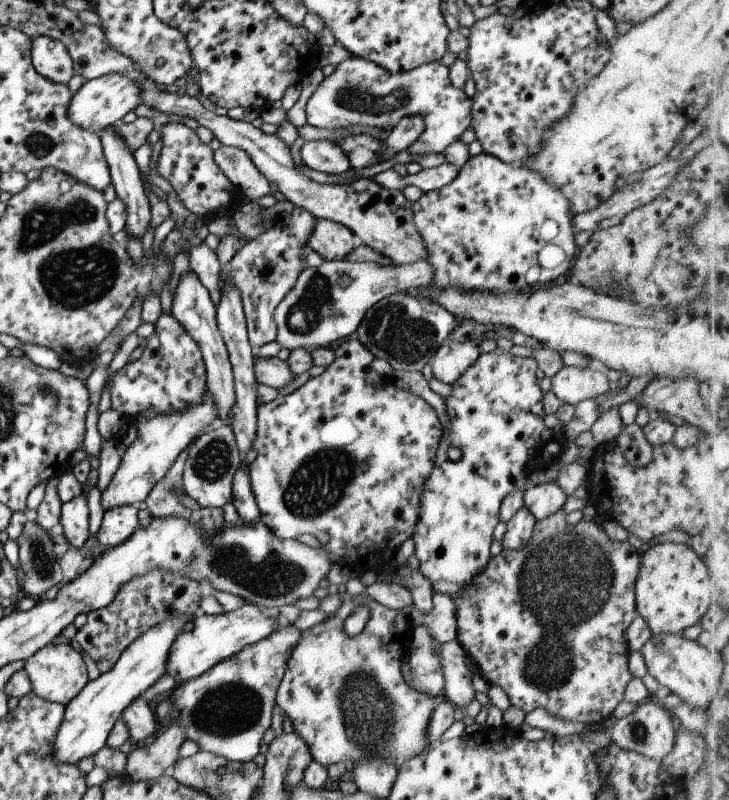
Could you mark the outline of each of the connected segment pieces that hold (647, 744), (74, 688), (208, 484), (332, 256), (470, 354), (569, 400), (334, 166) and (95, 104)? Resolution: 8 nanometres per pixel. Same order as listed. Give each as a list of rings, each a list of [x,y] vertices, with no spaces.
[[[651,696],[637,705],[629,715],[617,719],[617,722],[608,728],[610,740],[619,748],[638,752],[641,756],[656,760],[658,763],[671,752],[675,732],[676,723],[673,716]]]
[[[63,643],[46,644],[24,660],[23,669],[28,676],[33,694],[41,700],[61,704],[61,706],[65,706],[72,698],[75,698],[88,681],[81,654]]]
[[[223,424],[215,430],[200,434],[187,450],[181,484],[183,492],[201,507],[220,508],[232,495],[232,482],[241,460],[231,429]]]
[[[315,218],[305,244],[307,250],[315,252],[324,261],[343,261],[358,243],[352,232],[342,224]]]
[[[446,340],[431,359],[432,376],[451,385],[457,382],[457,378],[477,360],[479,355],[478,344],[475,342]]]
[[[562,366],[550,380],[550,391],[562,402],[575,406],[579,402],[597,398],[609,389],[603,369],[596,367]]]
[[[304,141],[299,148],[304,166],[326,174],[339,174],[350,169],[347,154],[333,141]]]
[[[105,74],[96,79],[85,81],[71,96],[67,108],[69,122],[73,122],[79,128],[90,130],[99,136],[99,132],[109,125],[118,124],[129,110],[133,110],[141,103],[139,88],[135,82],[131,82],[123,74]]]

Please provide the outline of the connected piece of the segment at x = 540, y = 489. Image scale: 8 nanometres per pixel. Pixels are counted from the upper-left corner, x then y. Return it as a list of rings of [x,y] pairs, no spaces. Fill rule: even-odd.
[[[545,482],[524,490],[522,501],[533,520],[539,522],[565,506],[566,498],[556,482]]]

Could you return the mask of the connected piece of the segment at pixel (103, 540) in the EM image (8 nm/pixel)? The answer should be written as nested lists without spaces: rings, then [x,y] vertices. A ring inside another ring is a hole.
[[[119,506],[103,512],[100,526],[95,538],[97,544],[111,548],[125,542],[139,526],[137,522],[137,506]]]

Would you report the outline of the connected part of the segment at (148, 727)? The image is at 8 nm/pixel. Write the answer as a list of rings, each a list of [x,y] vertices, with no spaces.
[[[137,696],[135,700],[123,712],[121,712],[121,720],[125,722],[130,738],[133,744],[145,740],[147,736],[155,734],[157,727],[156,718],[153,709]]]

